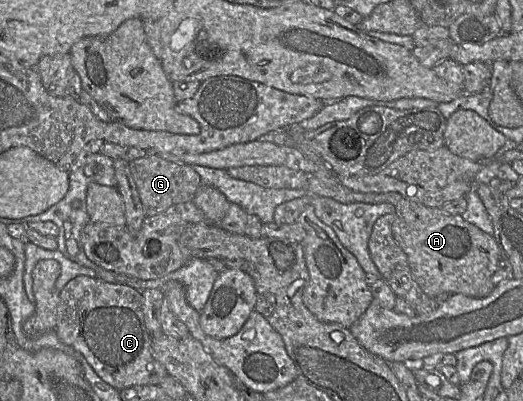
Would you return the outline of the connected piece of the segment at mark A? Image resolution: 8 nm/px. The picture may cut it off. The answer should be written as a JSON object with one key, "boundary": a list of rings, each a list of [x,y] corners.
{"boundary":[[[291,125],[285,130],[294,140],[295,148],[315,165],[315,171],[308,176],[305,187],[309,195],[332,198],[343,204],[390,203],[395,207],[395,220],[391,227],[393,238],[406,254],[412,276],[427,296],[434,300],[451,294],[483,298],[493,291],[492,276],[501,259],[501,251],[493,235],[465,221],[462,215],[451,215],[441,208],[414,203],[397,192],[361,193],[346,188],[307,143],[302,125]]]}

